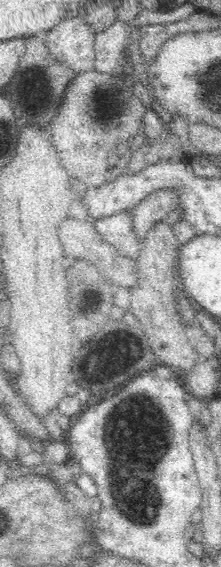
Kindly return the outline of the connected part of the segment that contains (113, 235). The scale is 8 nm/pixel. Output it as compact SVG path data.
M124 212L110 216L108 221L101 221L100 219L98 220L100 226L95 226L103 240L108 242L123 256L136 254L142 247L132 229L132 216L131 212Z

